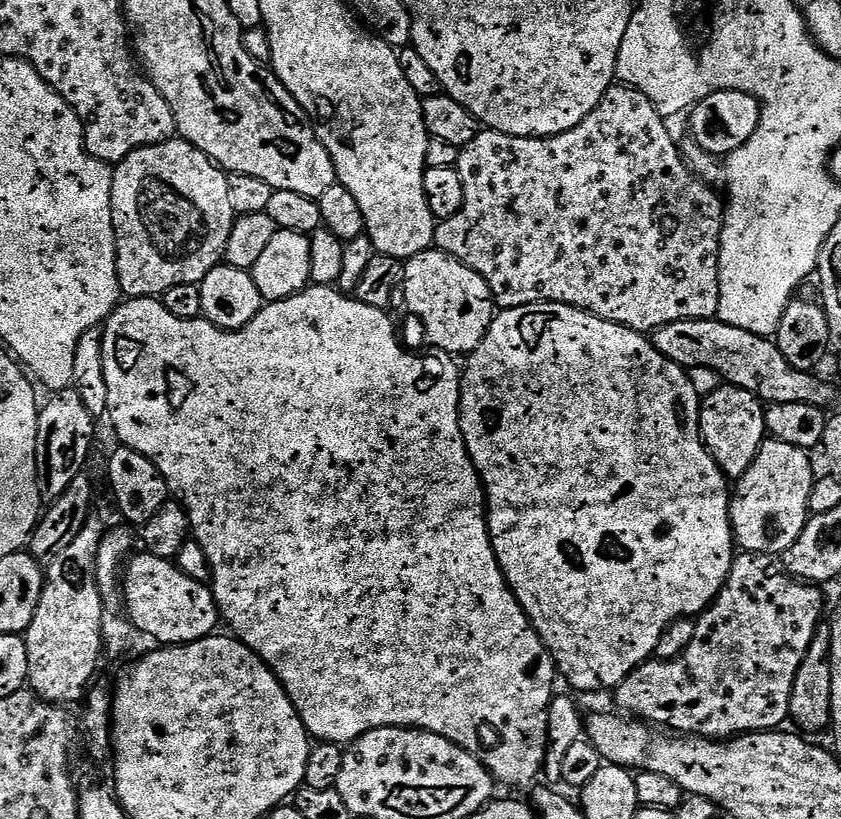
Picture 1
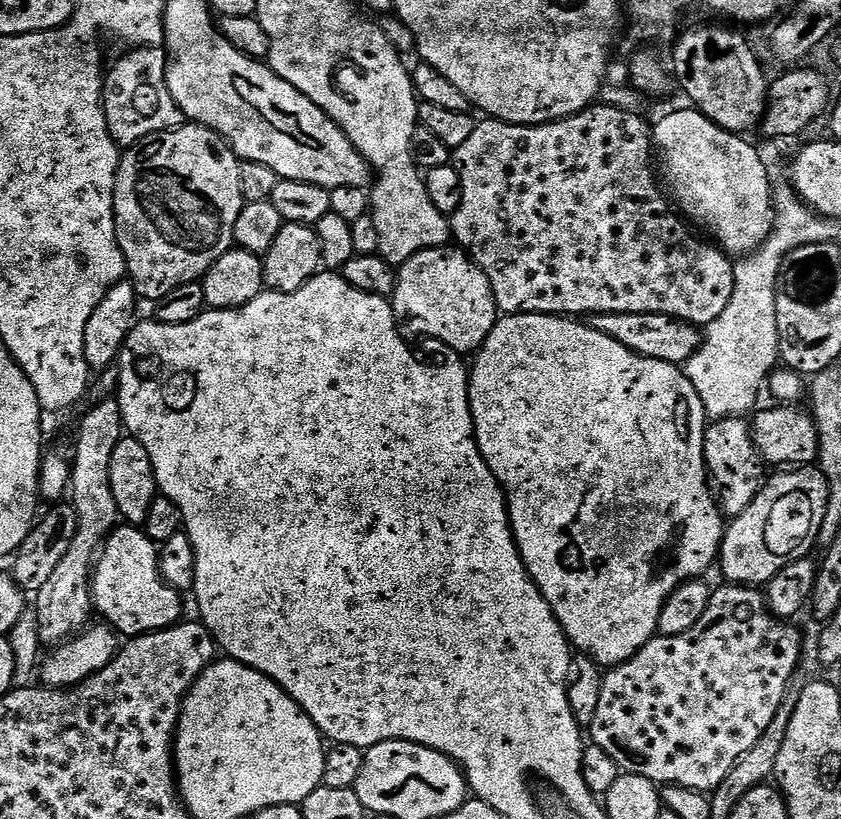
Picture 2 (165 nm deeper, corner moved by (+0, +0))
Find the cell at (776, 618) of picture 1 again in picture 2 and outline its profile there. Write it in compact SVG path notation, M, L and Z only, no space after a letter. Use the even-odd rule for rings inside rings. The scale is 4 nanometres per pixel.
M717 587L713 591L702 618L698 618L698 622L694 622L694 626L690 626L690 630L686 630L677 636L657 634L648 640L646 646L642 646L642 650L638 650L638 654L631 656L626 663L615 665L611 670L605 671L608 673L603 673L600 682L600 693L598 694L598 710L594 710L594 718L590 725L590 731L592 731L591 743L602 749L614 761L621 773L653 780L658 786L672 785L674 787L689 788L690 791L703 794L711 793L730 774L735 762L759 742L760 737L767 730L768 724L778 713L786 691L789 689L789 687L787 688L788 682L796 672L796 663L799 665L802 660L802 632L799 632L796 628L791 628L793 626L791 623L766 614L761 593L759 596L756 593L759 591L755 587L723 587L720 589Z

